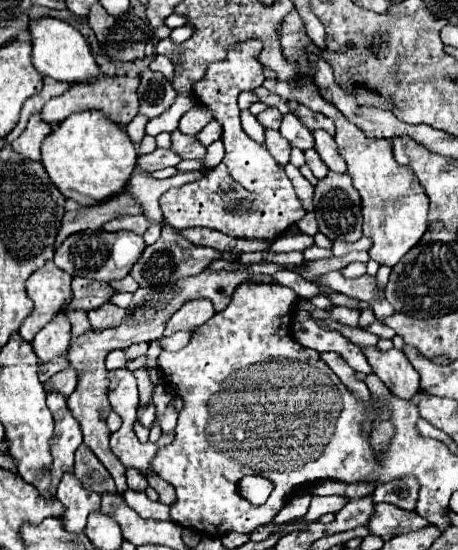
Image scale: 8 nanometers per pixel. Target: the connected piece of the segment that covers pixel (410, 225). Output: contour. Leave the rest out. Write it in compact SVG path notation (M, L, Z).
M303 76L293 82L281 82L281 80L265 80L263 86L279 96L285 96L287 100L297 100L305 104L307 108L325 114L331 118L337 126L335 142L339 146L341 156L345 158L349 166L349 176L353 178L353 186L361 194L361 208L363 208L363 236L369 236L373 246L369 250L371 260L383 266L395 266L425 234L427 230L427 208L429 200L425 194L425 188L419 184L413 170L407 166L399 166L393 158L393 146L389 140L377 140L367 138L355 124L351 124L341 112L323 100L319 94L315 82L309 76Z

